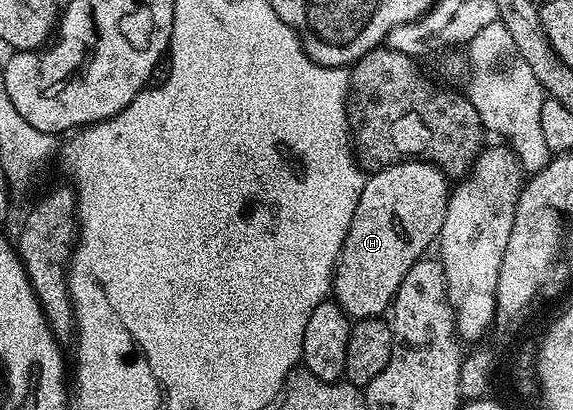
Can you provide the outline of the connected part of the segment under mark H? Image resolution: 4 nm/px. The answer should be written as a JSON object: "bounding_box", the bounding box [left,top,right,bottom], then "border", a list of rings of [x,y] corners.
{"bounding_box":[332,161,451,319],"border":[[[400,161],[398,165],[389,165],[366,176],[359,207],[355,207],[355,215],[351,215],[351,227],[341,248],[337,268],[333,270],[332,296],[350,319],[381,317],[384,309],[386,312],[392,306],[399,283],[403,283],[403,275],[426,256],[425,248],[440,238],[450,192],[451,185],[445,174],[430,161]]]}

